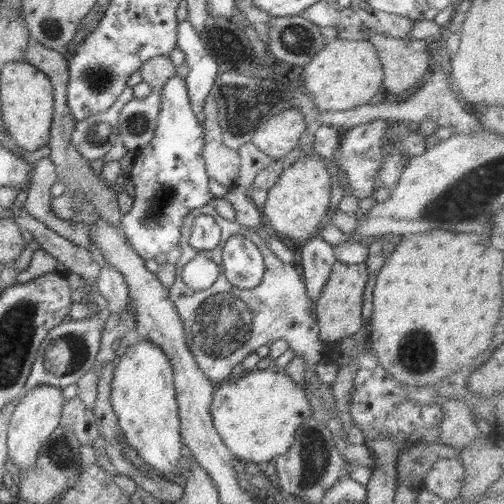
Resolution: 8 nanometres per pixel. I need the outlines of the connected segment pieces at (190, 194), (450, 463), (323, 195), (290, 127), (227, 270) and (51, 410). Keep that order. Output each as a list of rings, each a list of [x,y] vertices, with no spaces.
[[[180,70],[172,79],[164,84],[164,88],[158,91],[162,102],[160,102],[160,114],[158,114],[158,126],[156,134],[149,144],[140,147],[133,161],[132,170],[128,177],[134,184],[133,205],[128,213],[121,216],[120,226],[124,236],[132,248],[142,258],[154,258],[156,255],[165,255],[176,248],[181,237],[181,226],[184,218],[202,206],[210,204],[214,197],[209,191],[210,178],[205,169],[204,161],[204,127],[200,127],[199,119],[192,113],[188,90],[183,80],[183,71]]]
[[[458,458],[435,459],[421,486],[454,503],[465,485],[466,469]]]
[[[304,155],[293,164],[286,165],[279,179],[267,190],[267,199],[261,208],[268,229],[280,232],[300,244],[319,236],[329,214],[330,178],[326,162],[318,156]]]
[[[296,108],[276,114],[255,132],[251,143],[274,160],[282,160],[298,147],[300,137],[308,127]]]
[[[242,235],[228,237],[221,259],[224,276],[235,287],[250,290],[260,284],[265,271],[264,257],[250,239]]]
[[[36,385],[24,392],[19,403],[16,403],[8,425],[7,447],[8,458],[12,460],[19,472],[27,471],[35,465],[40,448],[60,424],[64,403],[62,390],[50,385]]]

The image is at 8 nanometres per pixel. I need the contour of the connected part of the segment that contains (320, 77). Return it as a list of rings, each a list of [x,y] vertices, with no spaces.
[[[335,37],[303,67],[302,82],[320,111],[346,111],[366,105],[383,89],[384,70],[375,46],[368,40]]]

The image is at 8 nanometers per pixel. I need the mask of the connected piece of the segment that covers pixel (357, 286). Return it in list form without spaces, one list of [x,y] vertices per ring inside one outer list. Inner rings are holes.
[[[336,261],[332,265],[330,276],[327,283],[322,287],[320,296],[315,306],[316,319],[319,326],[319,339],[324,343],[332,343],[344,337],[356,334],[362,321],[362,296],[364,288],[368,282],[368,270],[365,263],[346,264]]]

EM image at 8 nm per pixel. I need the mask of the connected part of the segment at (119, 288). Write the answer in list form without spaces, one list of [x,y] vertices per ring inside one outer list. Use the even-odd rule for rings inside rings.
[[[94,241],[89,242],[87,249],[92,253],[94,262],[101,268],[97,274],[98,292],[108,301],[108,310],[121,315],[130,300],[125,278],[108,264]]]

